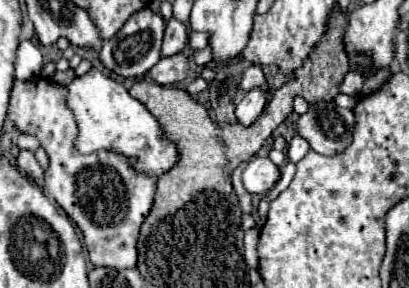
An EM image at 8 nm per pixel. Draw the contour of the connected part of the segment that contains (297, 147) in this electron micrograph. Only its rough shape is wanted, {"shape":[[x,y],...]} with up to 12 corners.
{"shape":[[294,136],[288,142],[290,162],[300,162],[310,144],[302,136]]}

